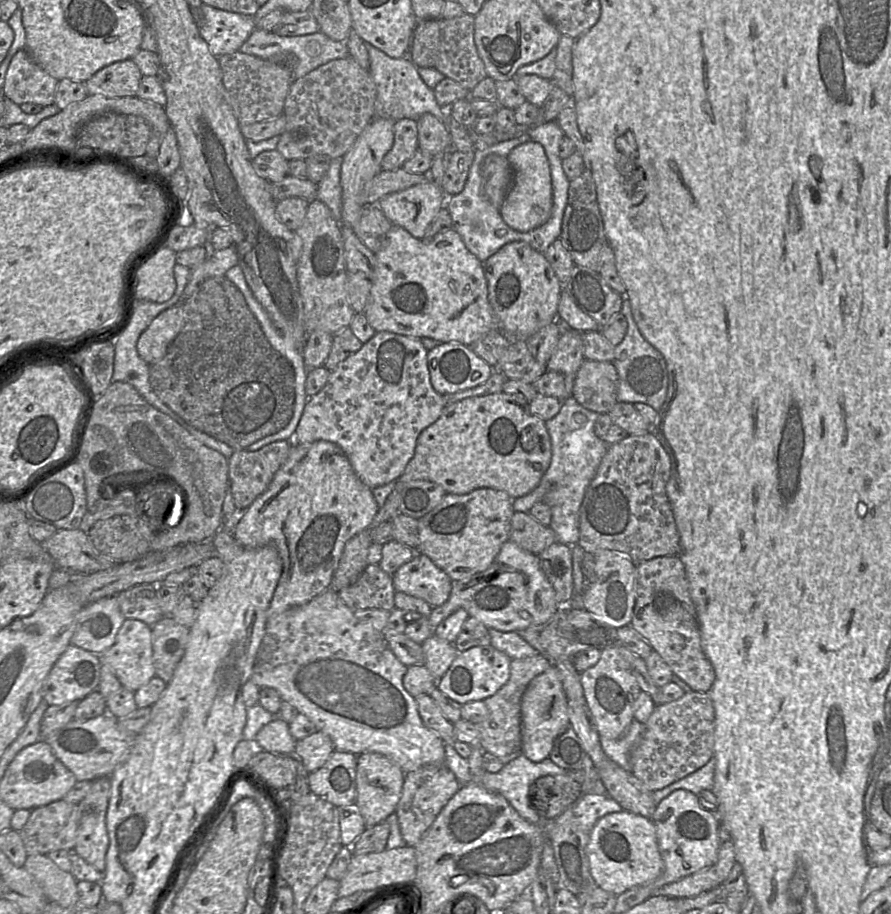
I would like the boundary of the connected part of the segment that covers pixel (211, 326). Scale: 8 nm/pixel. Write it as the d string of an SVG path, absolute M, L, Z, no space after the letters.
M214 276L202 282L197 291L184 300L183 304L185 325L167 348L164 357L156 363L149 364L149 382L153 392L187 425L227 444L233 450L244 450L257 440L284 428L291 420L295 409L293 371L289 368L287 360L271 346L241 291L225 276Z

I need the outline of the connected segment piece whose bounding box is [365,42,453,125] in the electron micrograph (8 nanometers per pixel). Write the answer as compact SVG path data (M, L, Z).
M365 42L369 55L369 72L377 90L375 112L377 117L399 120L402 118L417 119L424 113L434 115L448 125L453 104L440 106L434 90L428 87L418 73L418 67L408 57L392 58L371 44Z

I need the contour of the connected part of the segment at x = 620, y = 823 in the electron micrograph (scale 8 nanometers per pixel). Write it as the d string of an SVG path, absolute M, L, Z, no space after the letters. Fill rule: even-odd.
M625 810L598 820L590 832L586 852L591 875L597 885L616 896L655 880L664 871L653 821Z

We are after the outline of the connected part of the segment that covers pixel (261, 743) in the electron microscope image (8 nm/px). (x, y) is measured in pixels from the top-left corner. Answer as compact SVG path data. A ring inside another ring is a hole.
M277 718L265 725L255 737L255 746L276 754L292 754L297 740L291 735L289 723Z

